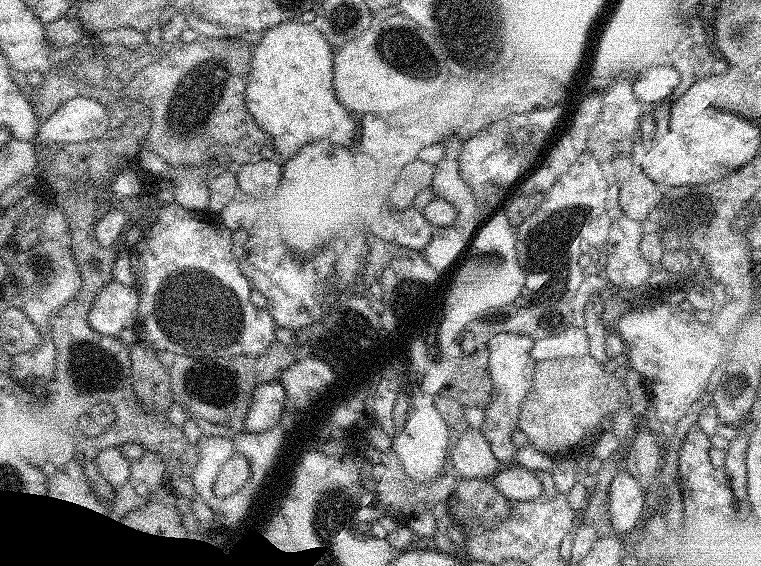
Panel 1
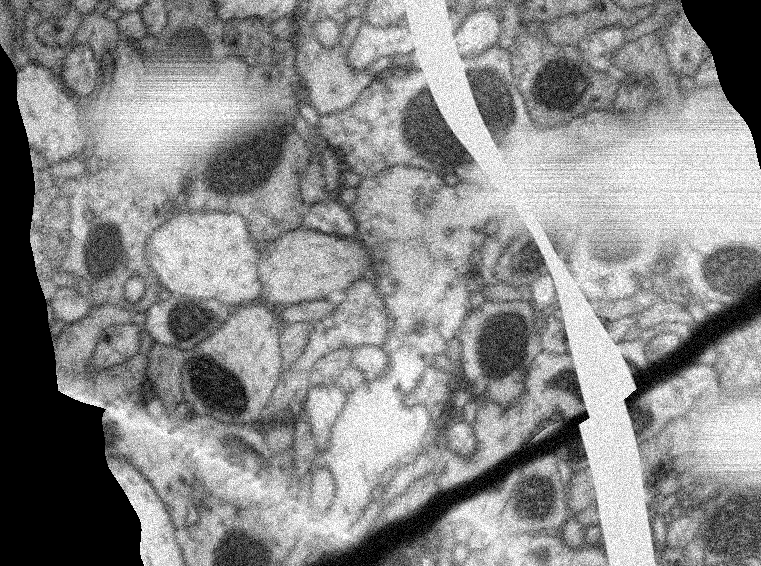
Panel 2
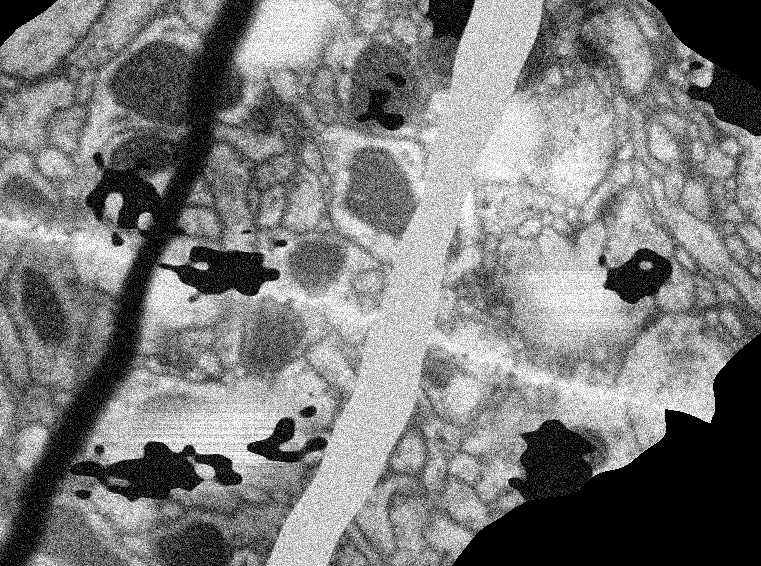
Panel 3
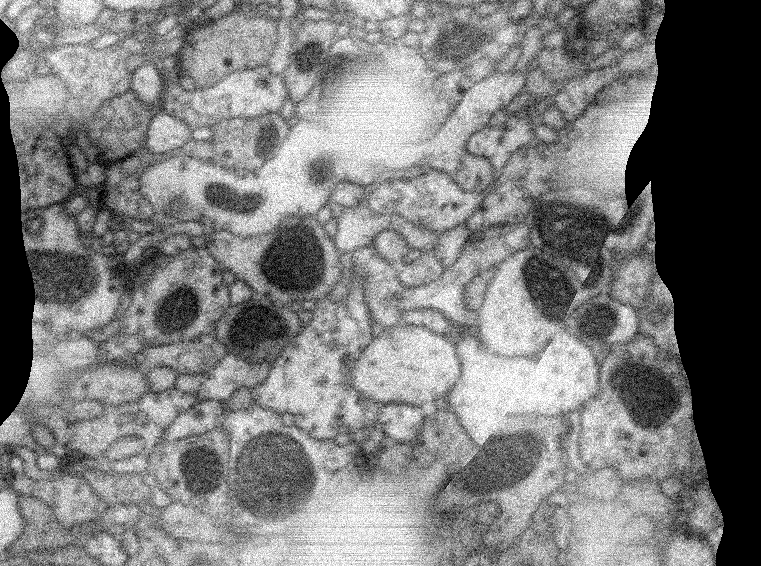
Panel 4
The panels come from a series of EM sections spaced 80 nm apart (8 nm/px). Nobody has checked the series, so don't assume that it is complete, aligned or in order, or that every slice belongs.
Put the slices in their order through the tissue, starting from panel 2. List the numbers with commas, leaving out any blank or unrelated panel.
2, 4, 1, 3

